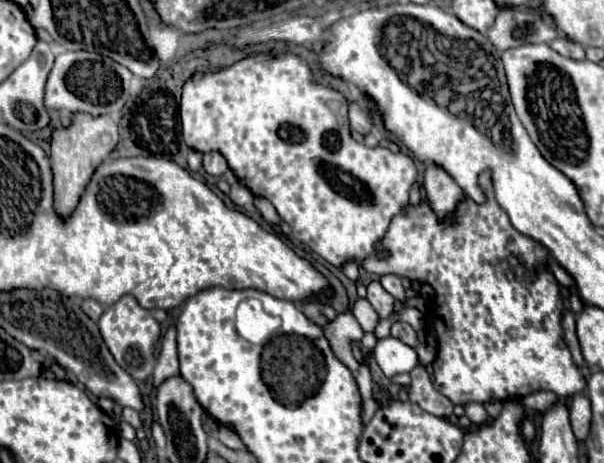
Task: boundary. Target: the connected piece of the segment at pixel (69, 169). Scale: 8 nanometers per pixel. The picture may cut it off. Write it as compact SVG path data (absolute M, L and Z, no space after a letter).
M76 114L70 128L54 130L50 164L54 174L54 210L60 218L68 218L76 210L92 174L110 156L116 144L118 144L118 126L110 116L88 118L88 114Z

